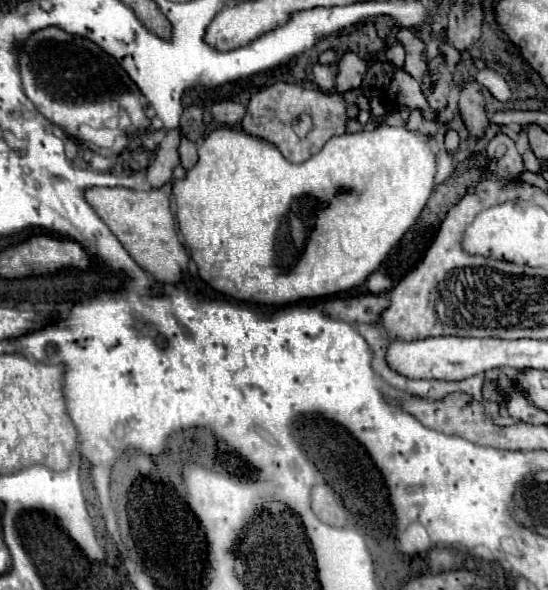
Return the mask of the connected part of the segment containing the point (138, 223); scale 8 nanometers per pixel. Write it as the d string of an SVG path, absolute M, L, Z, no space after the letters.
M170 185L160 189L126 189L126 187L90 187L84 191L86 203L118 237L130 257L160 283L178 283L188 271L188 257L174 231L170 211Z

